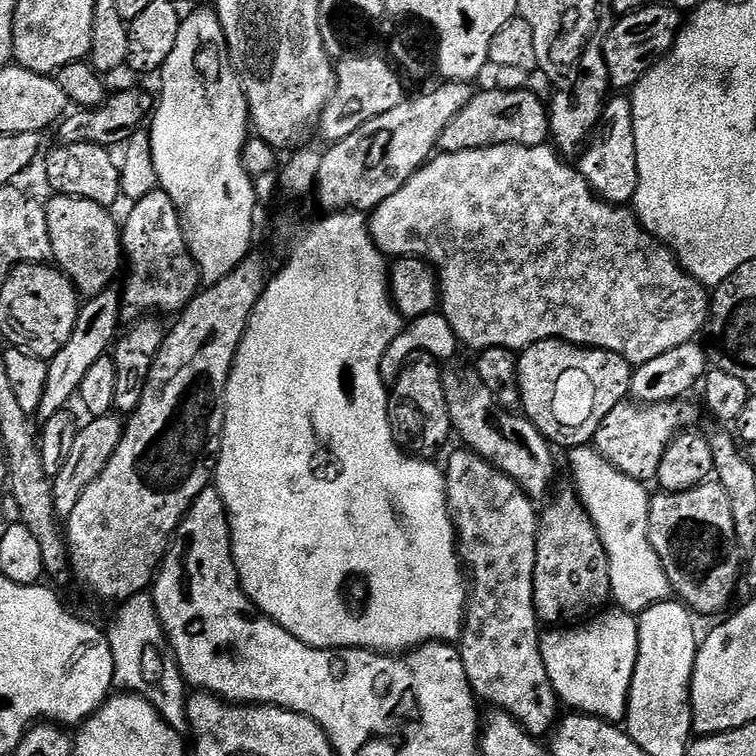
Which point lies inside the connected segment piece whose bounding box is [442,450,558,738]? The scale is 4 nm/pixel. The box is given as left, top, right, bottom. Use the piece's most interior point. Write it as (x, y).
(496, 523)

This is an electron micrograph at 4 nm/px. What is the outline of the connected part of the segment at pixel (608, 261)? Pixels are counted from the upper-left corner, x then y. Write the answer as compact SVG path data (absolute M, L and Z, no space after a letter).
M499 144L465 152L445 152L433 155L419 168L397 192L390 194L386 202L379 204L370 216L372 240L380 247L385 257L416 256L436 269L440 286L442 314L450 322L457 341L468 348L511 348L523 350L539 340L567 340L585 348L601 348L626 358L629 364L645 364L674 346L693 343L700 331L705 331L710 320L710 292L699 281L693 280L677 260L672 249L661 244L656 237L644 231L631 207L609 204L593 192L579 167L572 168L567 159L548 144L522 146L521 144Z

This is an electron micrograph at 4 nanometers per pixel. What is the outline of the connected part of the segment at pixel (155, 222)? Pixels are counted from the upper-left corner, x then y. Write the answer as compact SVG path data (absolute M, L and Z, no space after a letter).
M157 190L146 194L146 198L135 201L131 205L128 217L122 220L122 256L126 261L128 281L122 287L122 300L132 312L152 312L157 308L160 312L179 314L188 307L188 303L201 291L202 281L199 266L187 249L186 238L183 237L182 222L174 202L164 191Z

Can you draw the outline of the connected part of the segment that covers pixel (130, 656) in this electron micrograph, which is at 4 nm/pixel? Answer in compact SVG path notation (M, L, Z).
M143 591L136 596L130 597L129 600L123 601L119 605L119 608L120 613L117 614L116 621L112 624L112 629L107 629L106 632L108 645L114 658L114 666L116 667L115 683L117 685L125 684L128 687L125 689L146 697L160 711L160 717L171 728L177 730L187 729L188 696L186 695L186 691L184 692L186 681L176 664L176 655L172 652L172 647L168 645L168 636L164 633L162 625L160 625L160 619L156 613L156 603L152 601L151 595L147 591Z

